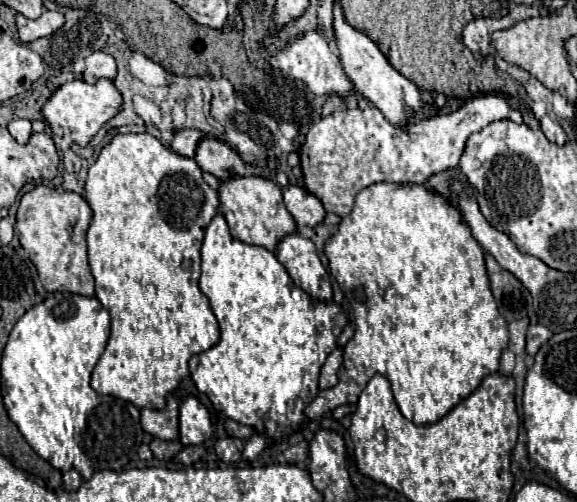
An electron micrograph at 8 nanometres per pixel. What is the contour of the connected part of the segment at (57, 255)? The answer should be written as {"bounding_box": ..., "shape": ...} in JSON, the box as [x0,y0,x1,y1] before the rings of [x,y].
{"bounding_box":[16,184,94,296],"shape":[[[40,184],[22,196],[16,212],[16,230],[20,234],[20,244],[28,250],[30,260],[38,268],[38,276],[48,292],[66,290],[82,296],[94,296],[94,278],[90,274],[88,254],[86,254],[86,230],[90,222],[92,222],[92,208],[88,206],[82,194],[64,192],[64,190],[56,190]]]}

